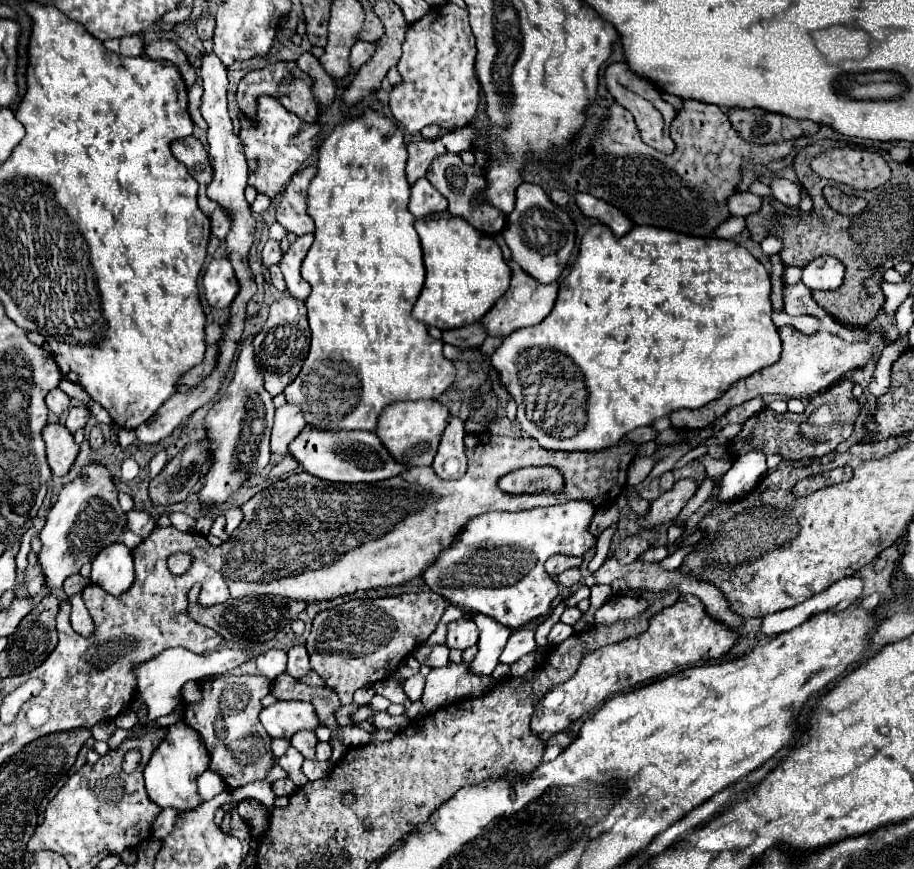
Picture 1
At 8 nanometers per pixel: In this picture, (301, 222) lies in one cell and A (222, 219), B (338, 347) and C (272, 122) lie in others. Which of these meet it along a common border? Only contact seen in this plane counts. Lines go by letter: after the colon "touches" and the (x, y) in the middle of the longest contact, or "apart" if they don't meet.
A: apart
B: touches (306, 200)
C: touches (294, 174)

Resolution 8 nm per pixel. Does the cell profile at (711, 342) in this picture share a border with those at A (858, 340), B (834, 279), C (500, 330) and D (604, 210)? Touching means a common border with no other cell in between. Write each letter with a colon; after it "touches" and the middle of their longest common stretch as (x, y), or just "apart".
A: touches (737, 381)
B: apart
C: touches (543, 319)
D: touches (611, 229)

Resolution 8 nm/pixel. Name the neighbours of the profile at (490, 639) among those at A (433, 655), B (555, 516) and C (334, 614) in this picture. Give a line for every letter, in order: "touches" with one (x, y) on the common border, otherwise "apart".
A: apart
B: touches (492, 618)
C: apart

